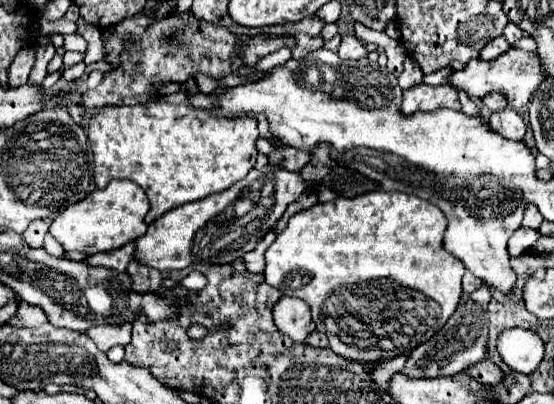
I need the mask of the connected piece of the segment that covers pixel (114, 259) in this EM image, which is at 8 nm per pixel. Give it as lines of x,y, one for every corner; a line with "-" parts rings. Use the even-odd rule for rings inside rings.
129,242
121,250
113,250
109,254
93,254
87,258
87,262
91,266
105,266
105,268
125,272
133,258
135,258
135,242

